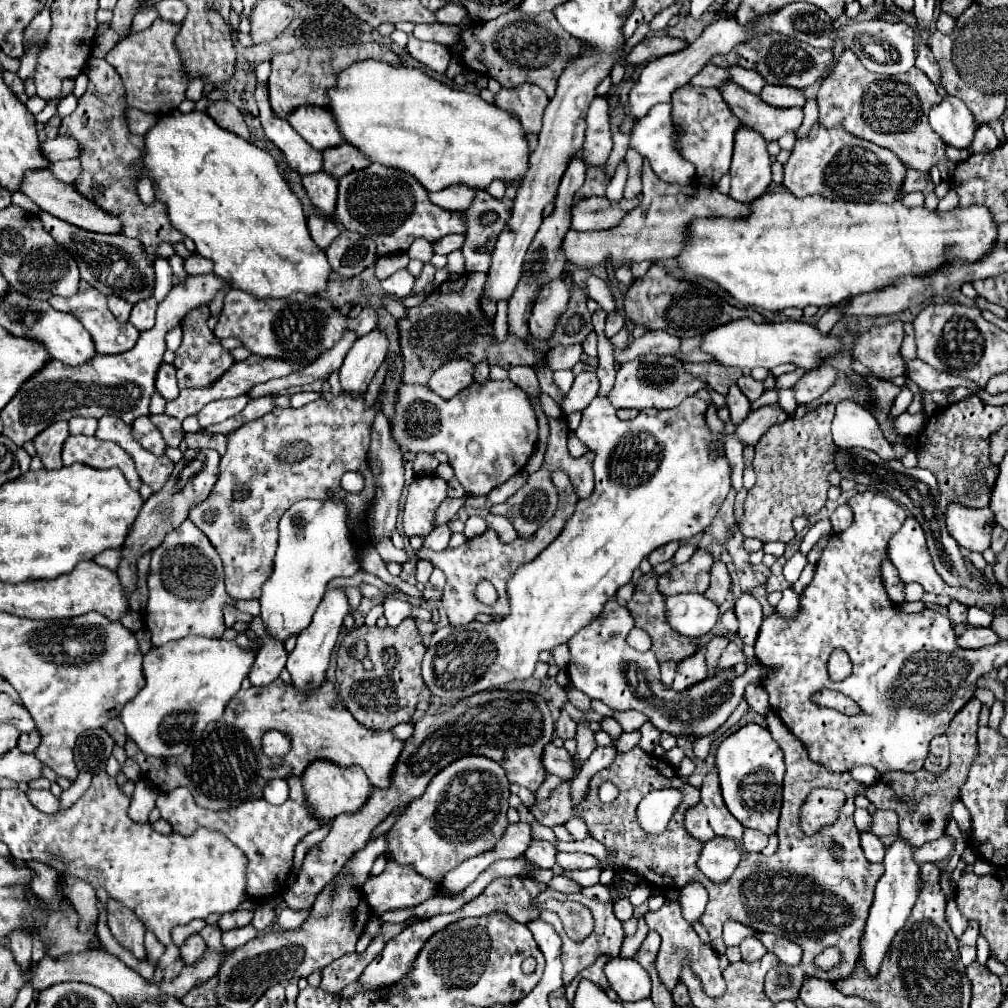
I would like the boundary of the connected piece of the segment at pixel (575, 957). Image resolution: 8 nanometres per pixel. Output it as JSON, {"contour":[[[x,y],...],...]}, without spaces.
{"contour":[[[547,887],[547,889],[537,897],[537,903],[545,903],[549,897],[559,899],[559,901],[579,901],[579,903],[583,903],[585,907],[589,907],[589,911],[593,913],[593,919],[595,919],[595,929],[593,929],[593,933],[591,933],[585,941],[575,943],[575,941],[567,939],[567,935],[565,935],[565,931],[563,931],[563,927],[561,927],[559,917],[557,917],[555,913],[551,913],[551,911],[541,909],[541,919],[547,921],[547,923],[551,923],[551,925],[557,929],[557,933],[563,937],[563,953],[561,953],[561,961],[563,961],[563,981],[565,981],[565,987],[567,987],[567,985],[573,981],[573,977],[579,975],[579,973],[581,973],[583,969],[587,969],[589,965],[593,965],[593,963],[597,961],[597,957],[601,957],[601,955],[619,955],[619,951],[621,951],[621,943],[623,943],[623,937],[625,937],[625,935],[623,935],[621,921],[617,921],[615,913],[613,913],[613,903],[593,901],[593,899],[587,899],[587,897],[581,895],[581,893],[563,895],[563,893],[559,893],[559,891],[551,889],[551,887]]]}

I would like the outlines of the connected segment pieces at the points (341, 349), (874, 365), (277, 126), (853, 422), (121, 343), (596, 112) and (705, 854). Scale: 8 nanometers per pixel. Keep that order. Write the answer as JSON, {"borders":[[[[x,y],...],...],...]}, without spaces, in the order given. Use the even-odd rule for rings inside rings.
{"borders":[[[[345,329],[343,337],[339,343],[335,343],[335,347],[331,347],[329,351],[325,351],[317,361],[313,361],[311,365],[303,367],[301,371],[297,373],[291,373],[289,377],[283,377],[283,379],[273,379],[269,383],[263,383],[263,385],[257,385],[249,391],[249,397],[255,399],[255,397],[261,397],[261,395],[267,395],[271,391],[281,391],[281,389],[287,389],[287,387],[295,387],[295,385],[307,385],[307,383],[313,383],[317,379],[327,379],[333,371],[337,371],[345,359],[345,353],[351,349],[351,345],[355,343],[357,335],[355,331],[351,329]]],[[[887,323],[881,327],[871,327],[859,335],[853,357],[869,367],[877,377],[893,379],[905,375],[905,361],[899,357],[899,347],[903,341],[903,325]]],[[[257,81],[255,87],[255,99],[261,111],[261,125],[271,143],[275,143],[287,157],[287,163],[293,171],[299,175],[311,175],[319,173],[323,169],[323,157],[321,151],[313,149],[307,141],[301,139],[301,135],[283,119],[275,117],[269,105],[269,93],[267,85]]],[[[841,401],[837,405],[833,419],[833,441],[841,449],[863,447],[881,455],[881,459],[895,459],[893,447],[885,441],[877,419],[853,401]]],[[[81,281],[79,285],[79,291],[77,295],[65,299],[65,297],[51,297],[49,299],[51,307],[57,309],[57,311],[63,311],[63,313],[71,313],[75,315],[83,327],[91,333],[93,341],[95,341],[95,347],[97,347],[97,353],[103,353],[103,355],[115,355],[115,353],[123,353],[123,351],[129,351],[135,347],[137,339],[139,339],[139,331],[131,325],[131,323],[125,323],[121,325],[113,313],[107,309],[107,301],[105,301],[105,295],[101,295],[97,289],[93,289],[89,283]]],[[[595,97],[587,111],[587,127],[585,127],[585,145],[581,151],[581,159],[587,165],[603,167],[613,149],[611,131],[609,131],[609,105],[605,97]]],[[[715,837],[709,843],[703,845],[701,857],[697,861],[697,867],[713,881],[721,883],[731,877],[739,863],[741,855],[737,851],[737,845],[731,839]]]]}

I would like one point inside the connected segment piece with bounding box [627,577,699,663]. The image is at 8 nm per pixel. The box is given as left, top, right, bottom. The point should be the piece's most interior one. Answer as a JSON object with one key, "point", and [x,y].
{"point":[648,605]}

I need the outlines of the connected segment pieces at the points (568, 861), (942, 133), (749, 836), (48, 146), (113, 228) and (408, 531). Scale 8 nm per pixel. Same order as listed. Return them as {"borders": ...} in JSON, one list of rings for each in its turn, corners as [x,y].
{"borders":[[[[557,853],[557,863],[569,871],[599,867],[599,861],[587,853]]],[[[949,95],[931,109],[929,123],[947,145],[959,149],[971,147],[975,139],[975,131],[979,127],[967,105],[961,99]]],[[[745,829],[743,835],[743,845],[747,847],[749,853],[761,853],[767,847],[767,835],[761,831],[753,831],[753,829]]],[[[57,135],[55,139],[47,139],[41,143],[41,151],[49,161],[63,161],[63,159],[75,159],[79,157],[79,145],[73,141],[73,137]]],[[[49,169],[47,171],[25,173],[21,193],[25,193],[33,203],[37,203],[45,213],[51,213],[53,217],[59,217],[59,219],[63,219],[63,221],[67,221],[67,223],[71,223],[79,229],[93,231],[93,233],[109,233],[109,235],[121,233],[119,217],[113,217],[111,213],[105,213],[93,201],[89,201],[87,197],[81,197],[81,193],[77,193],[77,189],[73,189],[73,185],[57,181],[57,177],[53,177],[53,173]]],[[[435,475],[419,477],[411,483],[405,509],[403,509],[403,531],[407,537],[429,535],[433,529],[435,509],[447,497],[447,483]]]]}

